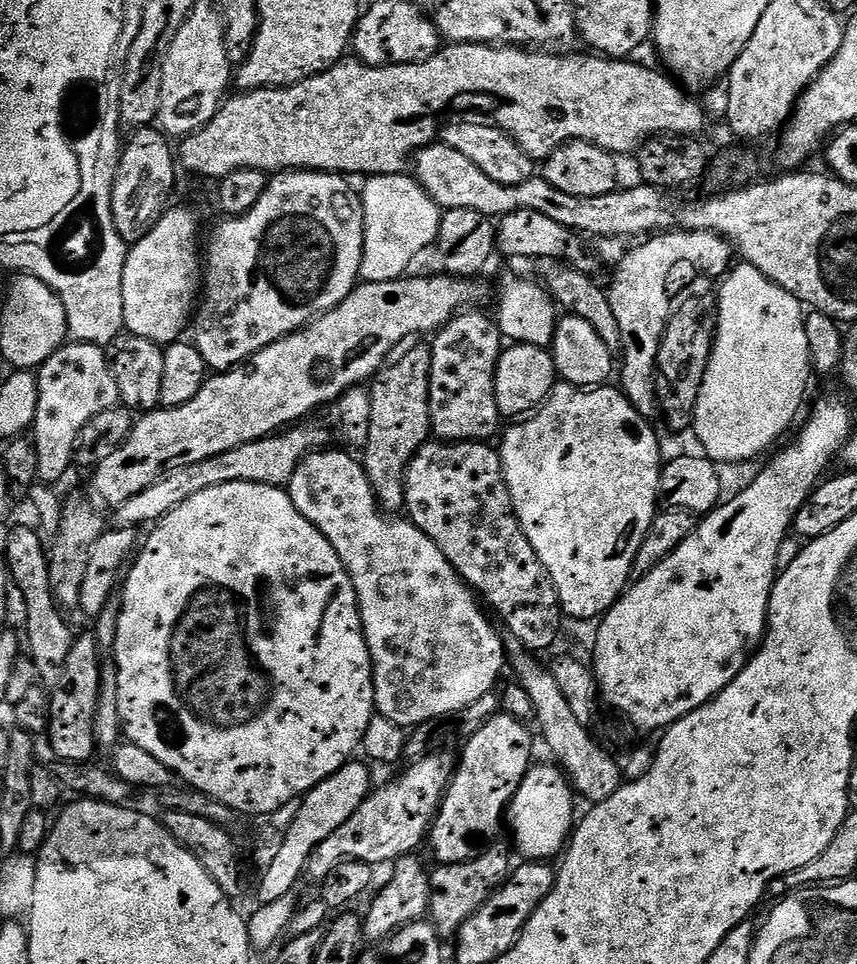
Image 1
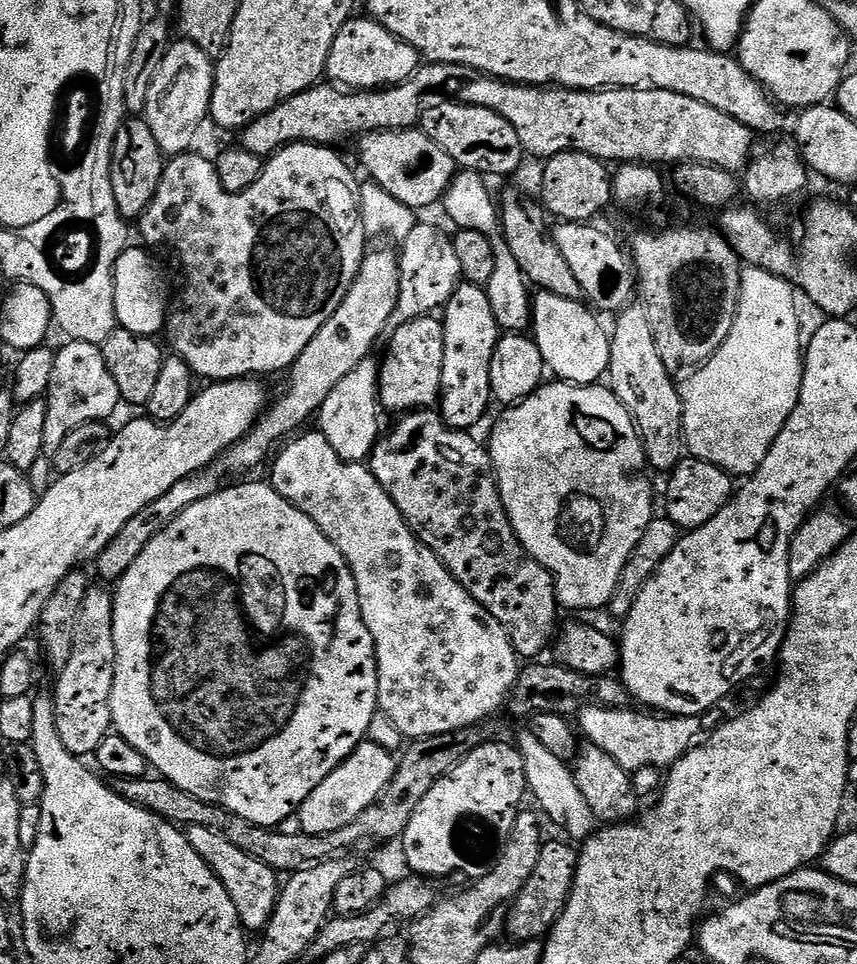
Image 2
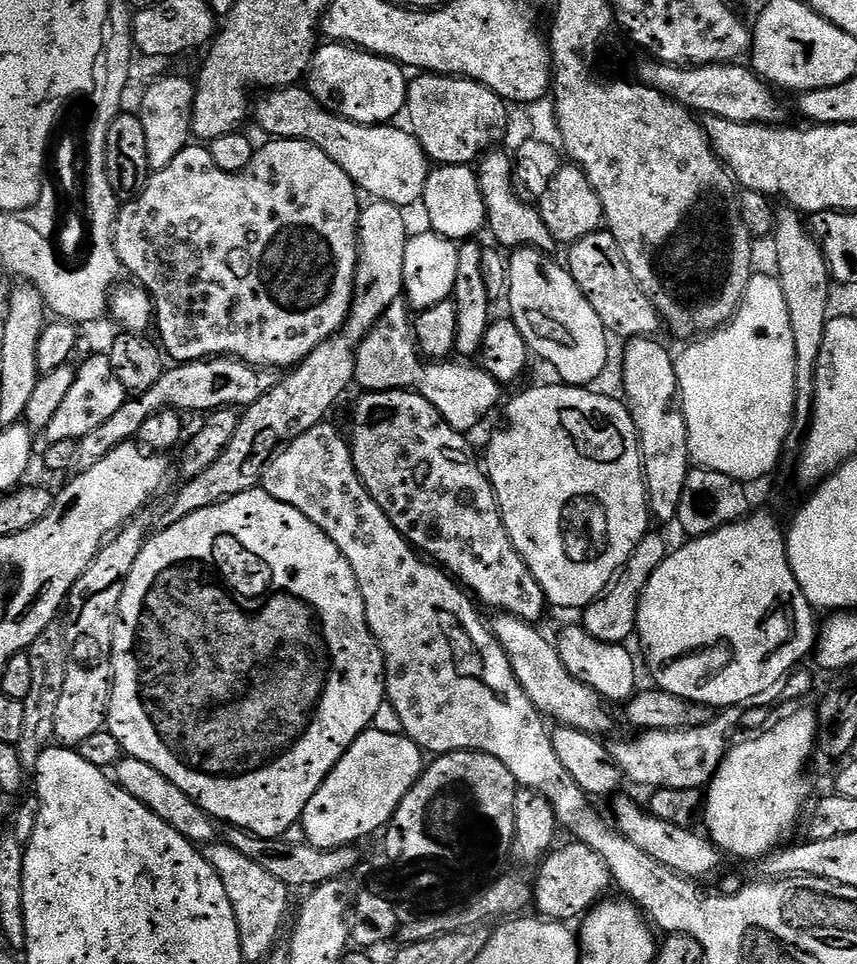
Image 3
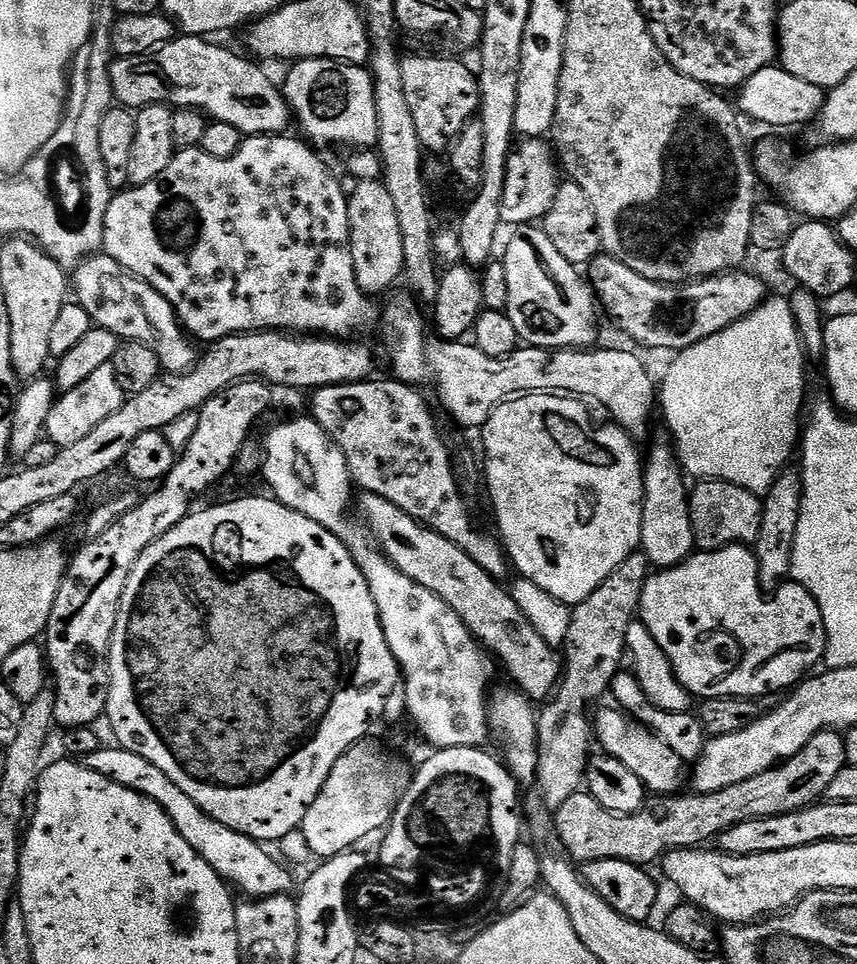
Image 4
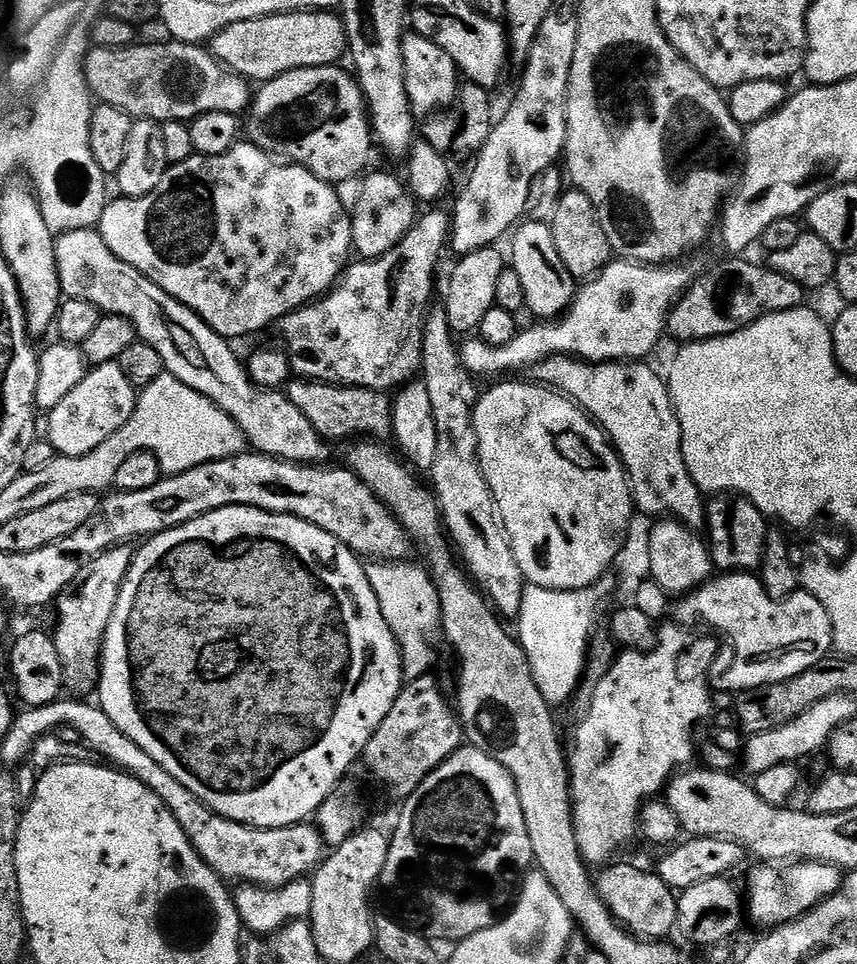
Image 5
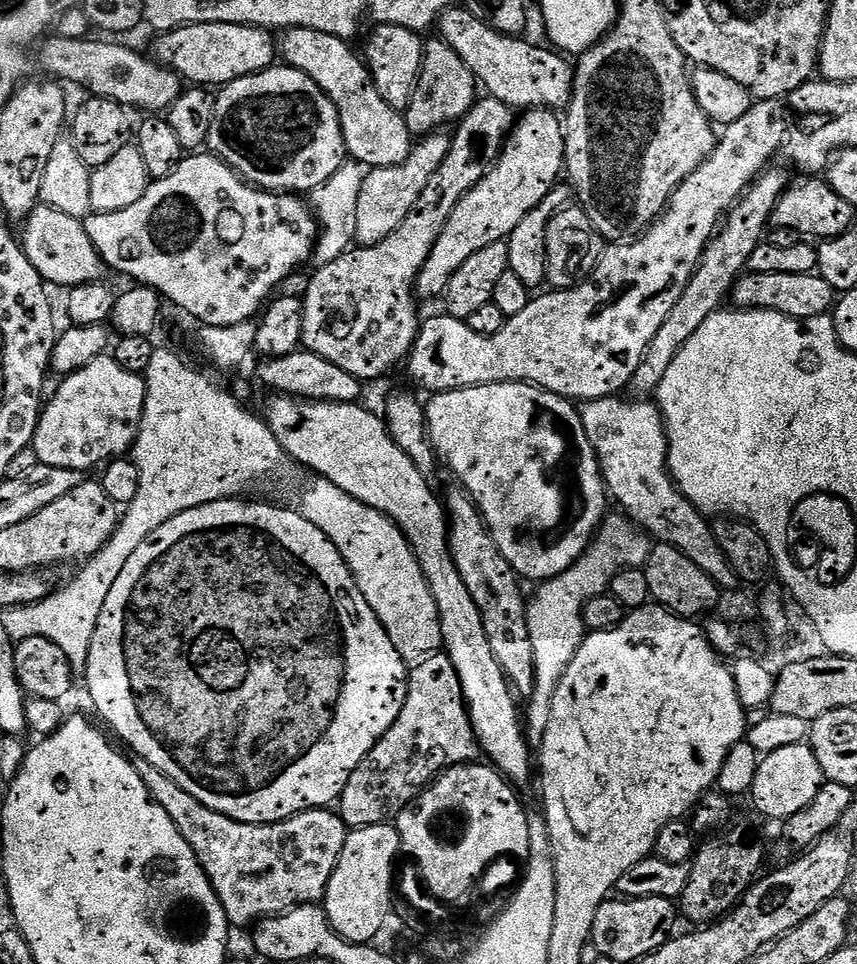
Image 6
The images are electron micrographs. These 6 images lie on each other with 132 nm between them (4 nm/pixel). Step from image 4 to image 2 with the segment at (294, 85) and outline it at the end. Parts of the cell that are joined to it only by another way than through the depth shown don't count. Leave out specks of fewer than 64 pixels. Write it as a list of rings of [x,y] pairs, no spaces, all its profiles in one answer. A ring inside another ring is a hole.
[[[363,19],[347,20],[342,30],[338,30],[338,38],[334,38],[334,46],[330,46],[327,79],[332,79],[329,81],[341,89],[357,92],[374,92],[377,88],[406,82],[422,67],[420,52],[390,34],[390,30],[376,20]]]

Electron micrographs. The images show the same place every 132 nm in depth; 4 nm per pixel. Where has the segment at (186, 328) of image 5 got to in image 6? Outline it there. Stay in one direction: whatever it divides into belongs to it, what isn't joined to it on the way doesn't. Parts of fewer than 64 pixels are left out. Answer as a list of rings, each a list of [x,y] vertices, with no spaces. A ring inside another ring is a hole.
[[[37,206],[23,223],[22,247],[34,270],[49,285],[71,290],[105,279],[106,263],[90,238],[85,221],[51,206]]]

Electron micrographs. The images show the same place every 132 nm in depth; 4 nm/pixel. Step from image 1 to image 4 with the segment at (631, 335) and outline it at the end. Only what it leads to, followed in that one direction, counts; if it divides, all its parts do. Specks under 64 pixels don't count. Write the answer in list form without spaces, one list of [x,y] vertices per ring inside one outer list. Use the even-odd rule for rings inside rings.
[[[667,439],[660,440],[643,461],[644,509],[640,548],[653,569],[677,568],[697,551],[694,522],[690,520],[689,485],[684,485],[686,473],[680,466],[680,457]]]

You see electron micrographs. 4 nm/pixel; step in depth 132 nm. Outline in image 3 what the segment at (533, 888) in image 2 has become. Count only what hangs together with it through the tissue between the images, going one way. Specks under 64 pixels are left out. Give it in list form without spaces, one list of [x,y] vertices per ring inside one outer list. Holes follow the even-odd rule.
[[[571,842],[565,848],[557,847],[548,853],[539,867],[540,877],[534,880],[534,908],[537,908],[541,917],[561,922],[579,921],[581,917],[592,911],[601,900],[609,895],[608,887],[612,888],[614,879],[606,862],[602,860],[602,854],[594,854],[590,846],[579,842]]]

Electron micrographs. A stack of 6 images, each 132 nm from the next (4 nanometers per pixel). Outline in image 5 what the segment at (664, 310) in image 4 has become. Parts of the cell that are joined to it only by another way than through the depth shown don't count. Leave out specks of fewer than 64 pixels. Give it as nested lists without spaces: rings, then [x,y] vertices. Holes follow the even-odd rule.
[[[728,258],[724,268],[716,268],[704,277],[693,279],[688,291],[668,313],[667,331],[679,342],[713,340],[748,328],[755,320],[775,312],[785,312],[805,303],[806,289],[794,278],[778,274],[763,263],[751,264],[748,258]]]

